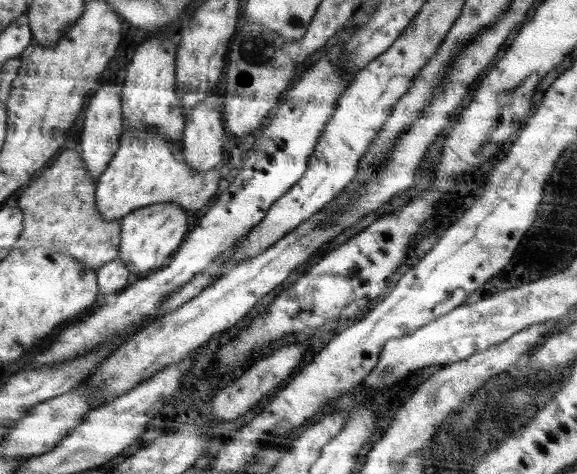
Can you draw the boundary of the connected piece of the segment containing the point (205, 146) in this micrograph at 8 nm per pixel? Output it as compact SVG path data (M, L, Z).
M219 91L213 92L204 101L200 101L194 109L190 109L186 113L185 128L182 137L184 161L188 163L188 167L192 171L202 173L202 171L210 171L210 169L221 165L224 140L229 139L229 136L224 128Z

